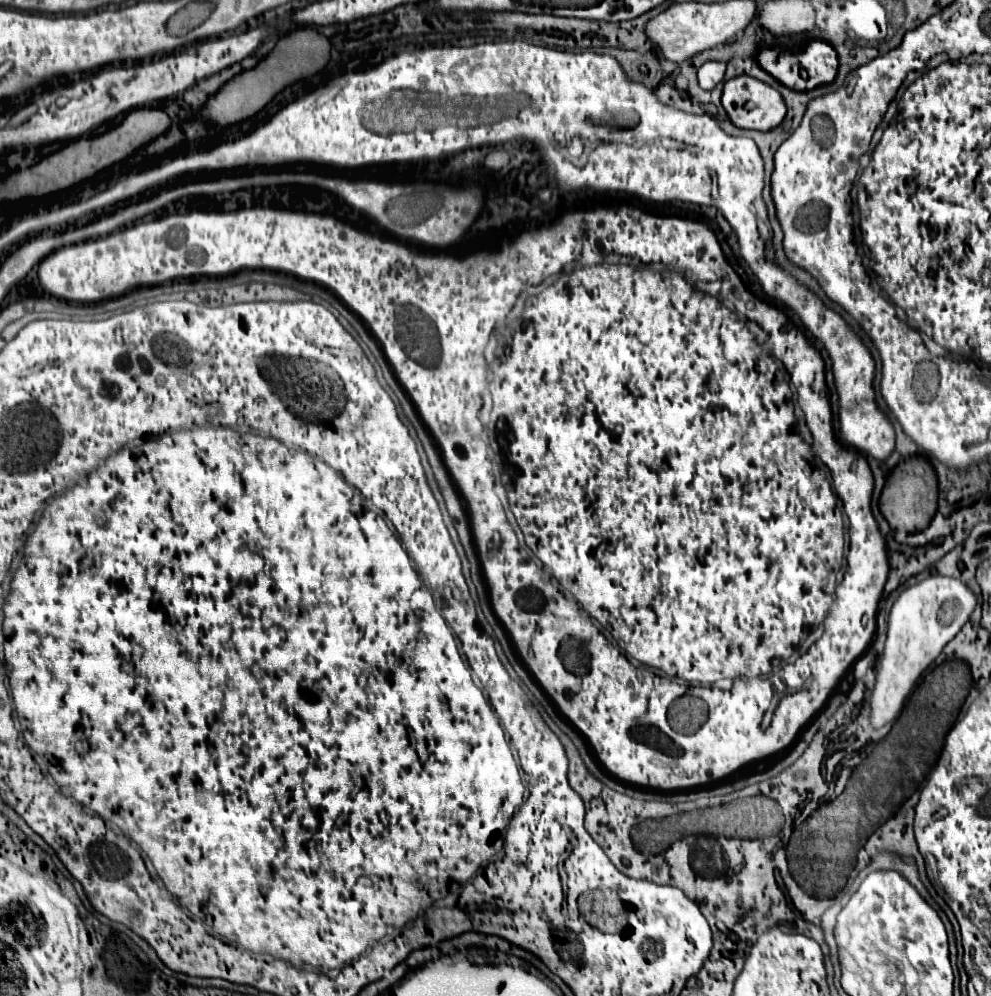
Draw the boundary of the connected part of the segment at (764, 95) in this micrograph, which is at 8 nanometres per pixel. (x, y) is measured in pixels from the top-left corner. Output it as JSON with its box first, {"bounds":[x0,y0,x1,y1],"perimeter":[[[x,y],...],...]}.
{"bounds":[723,74,787,130],"perimeter":[[[745,74],[735,76],[725,82],[723,108],[727,110],[727,114],[735,126],[751,128],[751,130],[771,130],[783,122],[783,116],[787,112],[785,102],[775,88],[771,88],[769,84],[765,84],[753,76],[745,76]]]}

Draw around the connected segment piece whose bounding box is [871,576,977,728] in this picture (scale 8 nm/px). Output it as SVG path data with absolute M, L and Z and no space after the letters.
M931 576L901 592L889 614L887 642L877 674L877 684L871 694L871 724L875 728L885 726L899 716L911 688L941 654L945 644L957 636L975 610L975 604L975 594L963 582L947 576Z

